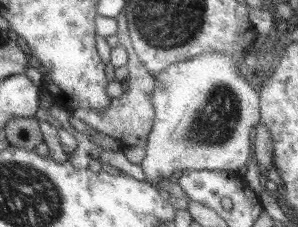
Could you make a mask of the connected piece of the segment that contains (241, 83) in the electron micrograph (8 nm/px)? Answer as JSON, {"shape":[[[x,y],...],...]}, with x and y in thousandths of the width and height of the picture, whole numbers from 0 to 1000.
{"shape":[[[701,233],[574,282],[517,335],[520,542],[483,643],[490,678],[473,722],[507,815],[530,828],[540,793],[624,740],[654,753],[799,753],[832,722],[846,687],[839,590],[852,546],[876,529],[879,485],[866,485],[866,405],[819,352],[812,273],[819,264],[792,260],[779,238]]]}

